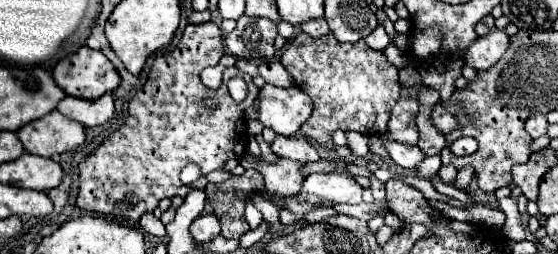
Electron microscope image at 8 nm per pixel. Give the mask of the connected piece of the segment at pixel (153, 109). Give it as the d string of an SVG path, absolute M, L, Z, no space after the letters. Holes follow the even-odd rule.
M199 23L187 25L179 45L155 59L147 83L129 101L125 125L79 163L81 185L77 207L137 223L141 215L153 211L161 199L175 195L185 197L191 191L191 185L183 185L179 179L187 163L197 163L207 177L211 171L225 167L229 159L239 159L241 153L247 151L249 133L245 127L245 109L253 105L257 97L257 85L251 81L251 75L241 73L237 67L227 67L217 91L207 89L199 79L205 67L219 63L223 51L221 29L215 23ZM235 75L243 77L249 87L241 103L235 103L227 89L229 79ZM207 99L215 99L215 107L207 107Z

